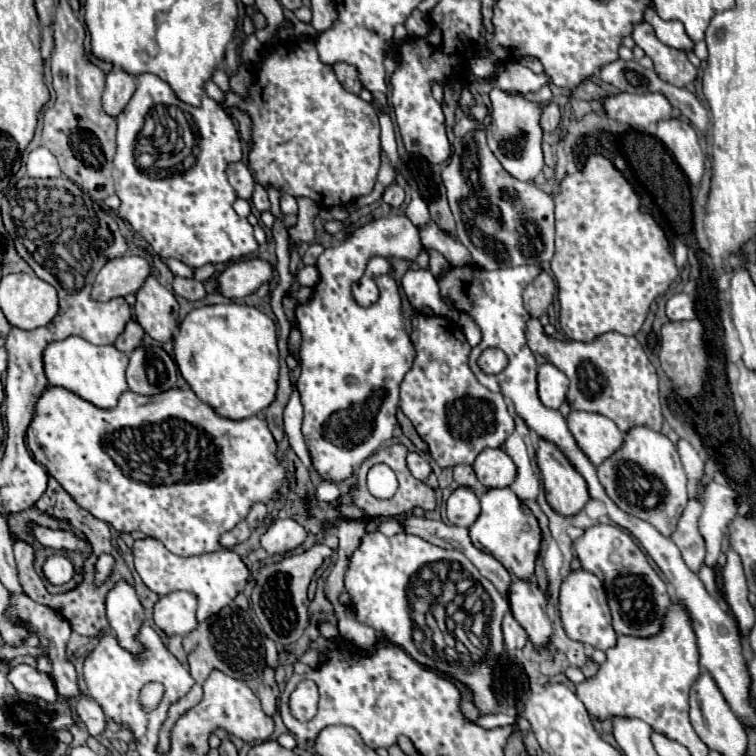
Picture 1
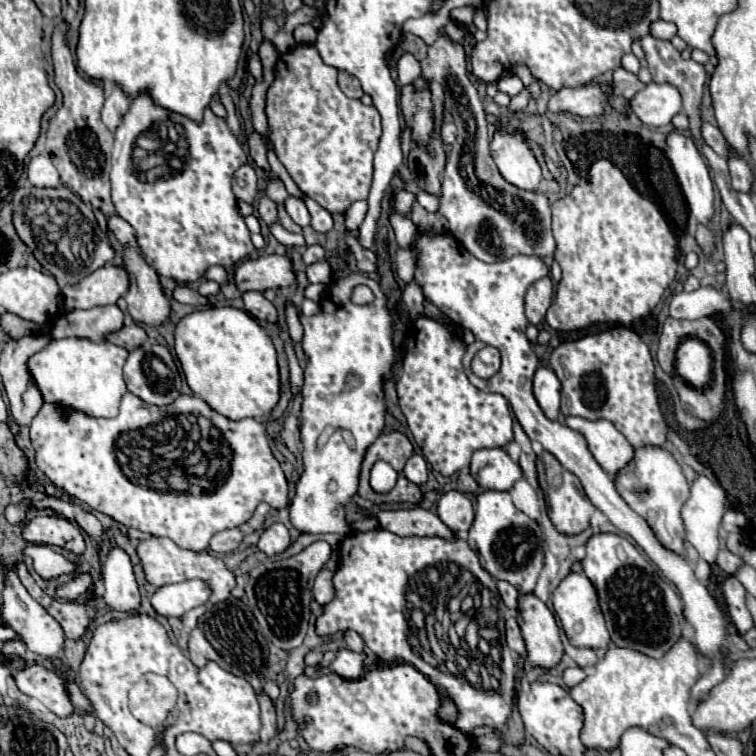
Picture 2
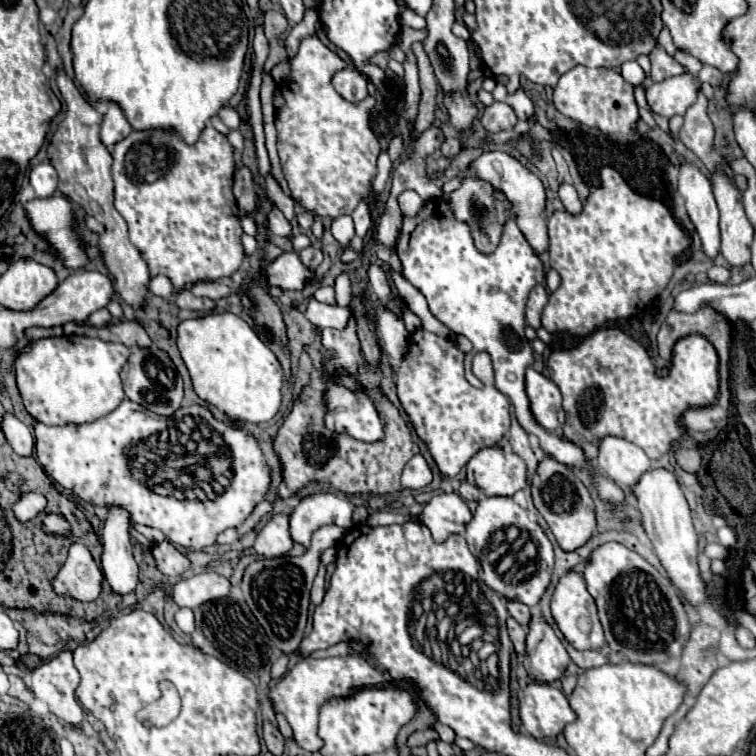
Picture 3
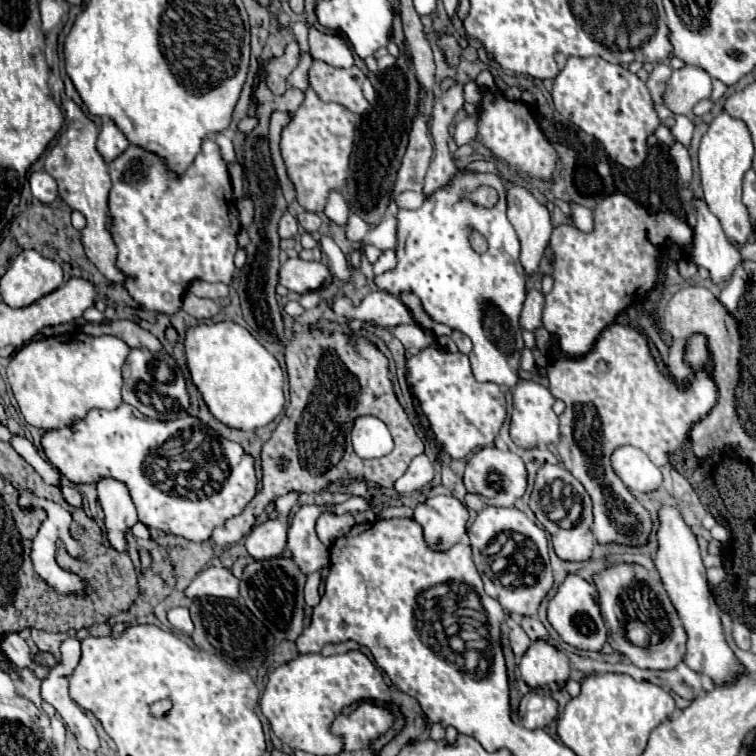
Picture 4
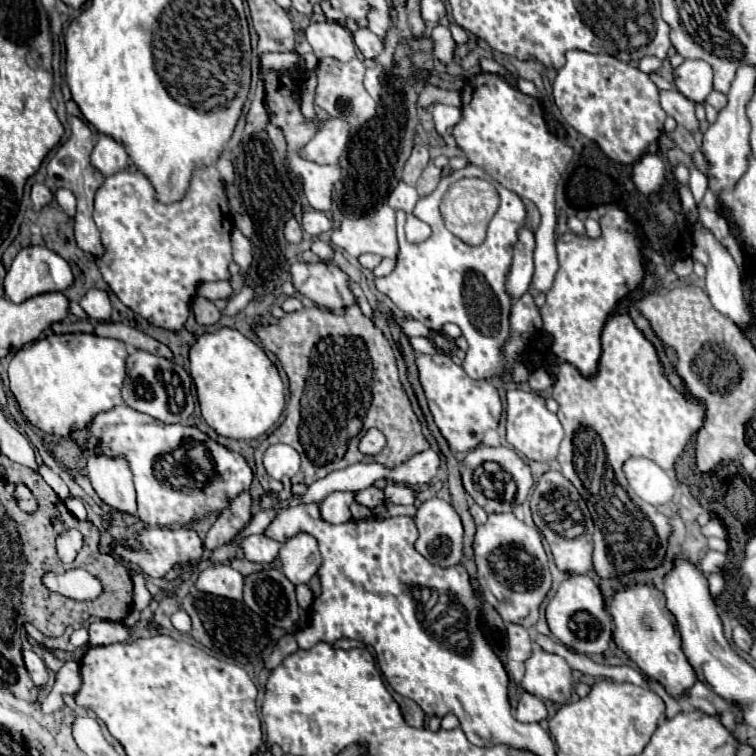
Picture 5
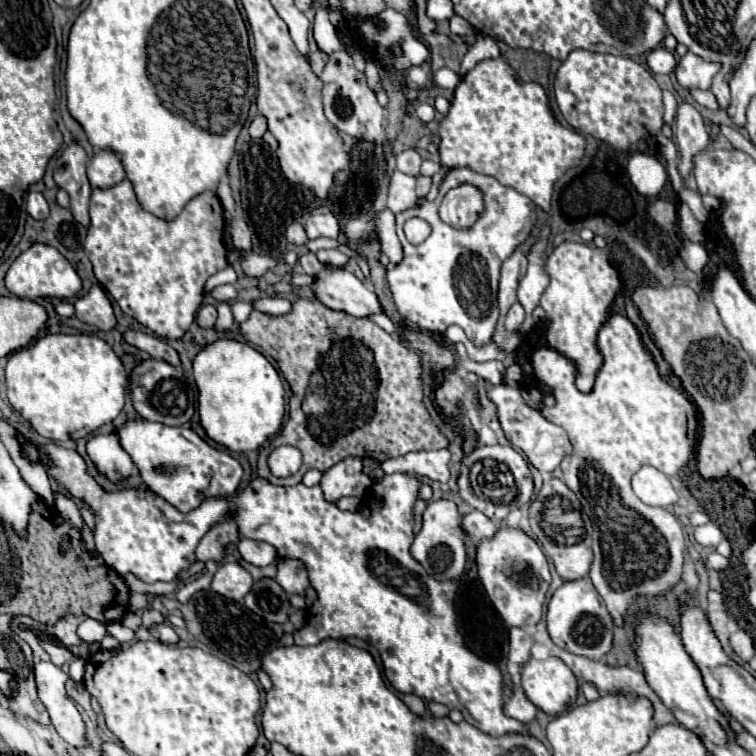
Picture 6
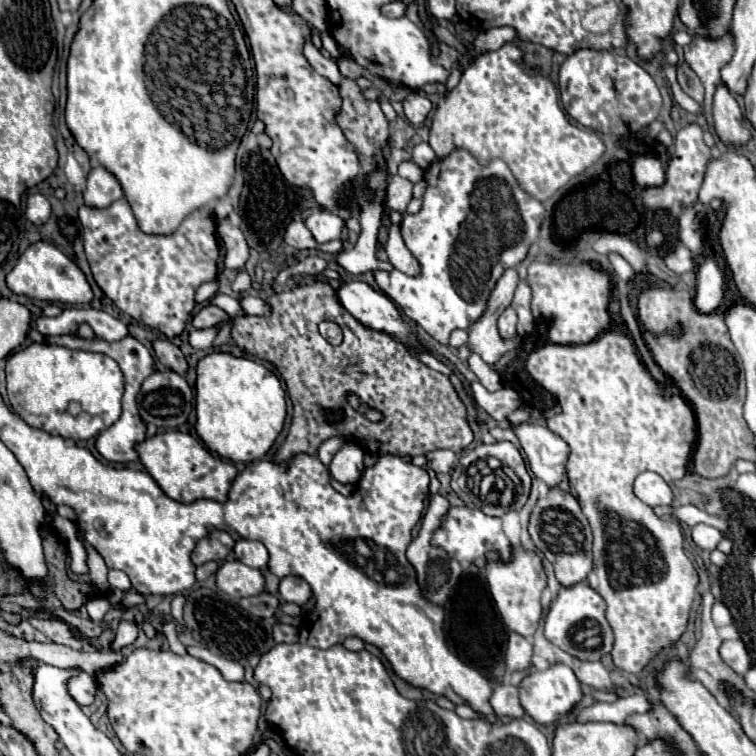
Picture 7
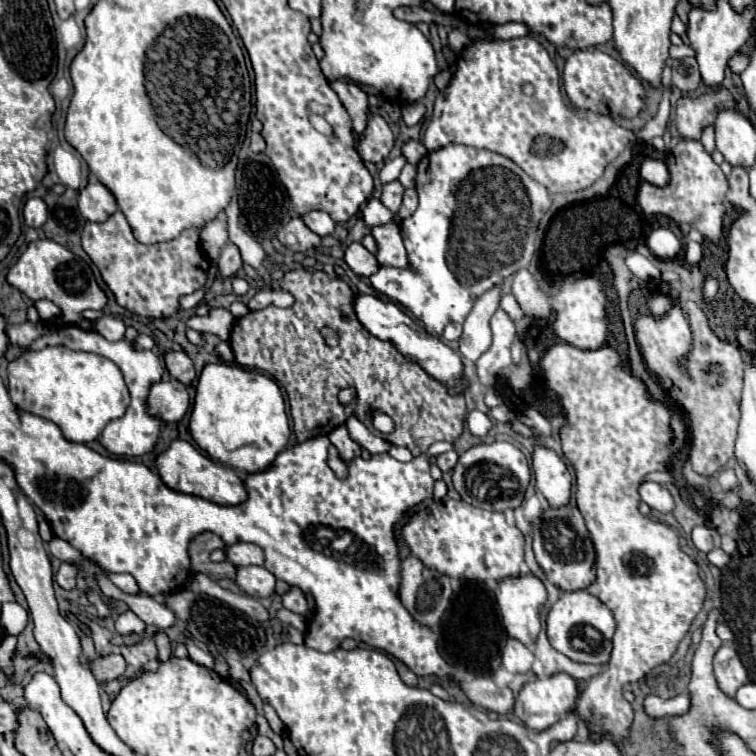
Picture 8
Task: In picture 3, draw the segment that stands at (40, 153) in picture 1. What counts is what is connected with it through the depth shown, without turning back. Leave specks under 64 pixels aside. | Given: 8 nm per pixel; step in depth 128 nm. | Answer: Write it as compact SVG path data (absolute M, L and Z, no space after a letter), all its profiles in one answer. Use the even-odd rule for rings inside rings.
M42 162L30 170L30 184L36 190L38 198L50 198L58 186L58 174L50 162Z

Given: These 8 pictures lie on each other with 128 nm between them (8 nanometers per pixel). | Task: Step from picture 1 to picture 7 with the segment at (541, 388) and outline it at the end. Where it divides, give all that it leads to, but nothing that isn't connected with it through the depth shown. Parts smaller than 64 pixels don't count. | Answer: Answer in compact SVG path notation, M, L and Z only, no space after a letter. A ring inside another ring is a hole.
M478 380L468 382L476 402L498 422L506 422L506 416L520 406L520 398L512 388L500 388L498 392L488 392ZM534 422L514 426L514 432L526 452L534 476L546 482L548 488L556 488L566 474L568 444L546 426Z

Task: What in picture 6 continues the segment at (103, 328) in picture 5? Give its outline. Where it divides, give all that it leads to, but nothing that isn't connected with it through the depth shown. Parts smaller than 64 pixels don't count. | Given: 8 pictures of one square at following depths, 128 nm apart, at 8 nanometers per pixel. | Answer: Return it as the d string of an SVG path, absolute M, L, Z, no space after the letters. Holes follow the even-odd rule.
M128 330L124 334L124 340L132 346L136 346L138 350L144 350L148 352L152 358L156 360L164 360L172 366L180 366L180 358L178 358L178 352L168 346L162 338L158 336L152 336L152 334L144 334L144 332L136 332L136 330Z

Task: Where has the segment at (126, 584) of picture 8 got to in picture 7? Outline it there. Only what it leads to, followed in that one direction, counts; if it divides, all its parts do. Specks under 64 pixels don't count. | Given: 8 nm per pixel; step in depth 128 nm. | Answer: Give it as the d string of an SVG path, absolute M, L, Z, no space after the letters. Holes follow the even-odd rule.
M108 570L108 582L110 586L116 586L120 588L122 592L128 592L132 590L132 584L130 584L130 578L122 572L122 570Z

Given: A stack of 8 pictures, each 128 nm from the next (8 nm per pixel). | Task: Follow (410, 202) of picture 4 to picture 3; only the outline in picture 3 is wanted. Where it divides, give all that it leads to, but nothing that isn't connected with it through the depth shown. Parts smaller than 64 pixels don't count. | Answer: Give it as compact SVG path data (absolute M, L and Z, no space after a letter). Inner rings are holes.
M406 190L398 196L398 204L404 216L416 216L418 210L424 206L424 200L414 190Z

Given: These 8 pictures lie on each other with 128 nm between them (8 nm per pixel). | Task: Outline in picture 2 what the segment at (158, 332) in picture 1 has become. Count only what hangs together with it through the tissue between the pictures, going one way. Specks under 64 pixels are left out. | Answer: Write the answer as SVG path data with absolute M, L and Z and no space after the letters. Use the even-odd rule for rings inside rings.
M124 246L122 268L130 276L130 288L124 294L124 300L128 304L128 314L134 318L134 322L150 326L166 322L170 306L160 288L158 274L144 262L142 254L136 248Z

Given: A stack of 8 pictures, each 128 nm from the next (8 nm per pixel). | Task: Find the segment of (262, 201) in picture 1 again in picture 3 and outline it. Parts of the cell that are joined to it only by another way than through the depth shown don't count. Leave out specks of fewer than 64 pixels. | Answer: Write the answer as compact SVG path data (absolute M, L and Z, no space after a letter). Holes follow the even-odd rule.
M274 208L274 212L270 212L270 220L268 220L268 228L272 234L278 234L278 236L292 236L292 224L284 218L284 214Z

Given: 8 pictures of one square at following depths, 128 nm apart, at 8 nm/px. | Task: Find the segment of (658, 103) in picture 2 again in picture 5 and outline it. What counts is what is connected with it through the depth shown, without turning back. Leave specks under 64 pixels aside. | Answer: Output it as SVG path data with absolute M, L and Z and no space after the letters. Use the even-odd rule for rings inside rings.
M684 60L674 70L674 84L692 102L704 102L712 92L712 68L704 60Z

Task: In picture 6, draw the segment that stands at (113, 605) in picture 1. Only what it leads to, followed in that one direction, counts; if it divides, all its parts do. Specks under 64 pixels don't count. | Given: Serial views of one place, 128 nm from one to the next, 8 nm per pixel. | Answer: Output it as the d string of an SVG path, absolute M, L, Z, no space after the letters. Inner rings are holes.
M116 430L110 434L92 436L88 440L86 450L88 450L90 460L98 468L98 472L106 474L112 482L116 482L120 478L128 478L132 474L134 462L120 446L120 438L118 438Z

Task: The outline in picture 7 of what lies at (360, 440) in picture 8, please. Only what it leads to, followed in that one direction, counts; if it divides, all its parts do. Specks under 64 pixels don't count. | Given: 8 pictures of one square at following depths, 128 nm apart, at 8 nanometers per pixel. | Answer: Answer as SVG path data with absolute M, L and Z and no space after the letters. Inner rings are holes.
M334 437L330 438L330 440L326 440L320 448L318 448L318 458L322 460L322 464L330 464L332 462L332 456L344 446L344 444L347 444L351 442L350 440L347 440L342 437Z

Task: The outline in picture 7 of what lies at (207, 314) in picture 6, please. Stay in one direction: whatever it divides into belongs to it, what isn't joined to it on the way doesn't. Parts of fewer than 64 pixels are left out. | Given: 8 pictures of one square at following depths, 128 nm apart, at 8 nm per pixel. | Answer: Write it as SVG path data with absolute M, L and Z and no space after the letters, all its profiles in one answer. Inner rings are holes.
M208 304L208 306L202 308L198 314L194 314L192 326L194 326L194 328L214 328L214 326L218 326L218 324L222 324L222 322L228 322L228 320L230 320L230 316L228 316L222 308Z

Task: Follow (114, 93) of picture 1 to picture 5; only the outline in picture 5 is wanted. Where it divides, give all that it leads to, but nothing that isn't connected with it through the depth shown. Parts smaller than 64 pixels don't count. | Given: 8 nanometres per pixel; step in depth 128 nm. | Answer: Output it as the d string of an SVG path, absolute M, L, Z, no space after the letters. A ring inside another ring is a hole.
M108 136L98 138L98 142L92 150L90 162L106 178L112 174L118 174L130 166L126 150L122 148L122 144L118 144L116 140L110 140Z

